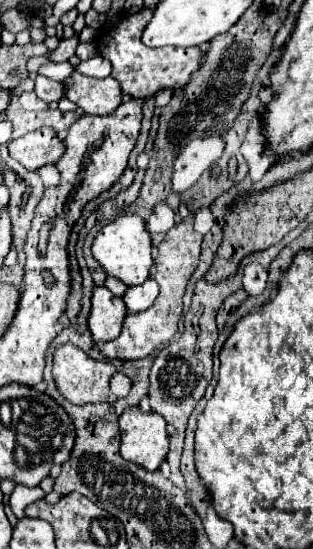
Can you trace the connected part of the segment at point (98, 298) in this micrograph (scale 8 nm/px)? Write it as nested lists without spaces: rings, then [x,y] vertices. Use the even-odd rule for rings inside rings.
[[[93,288],[91,312],[87,318],[93,342],[107,342],[121,334],[123,320],[127,316],[121,298],[113,296],[107,288]]]

